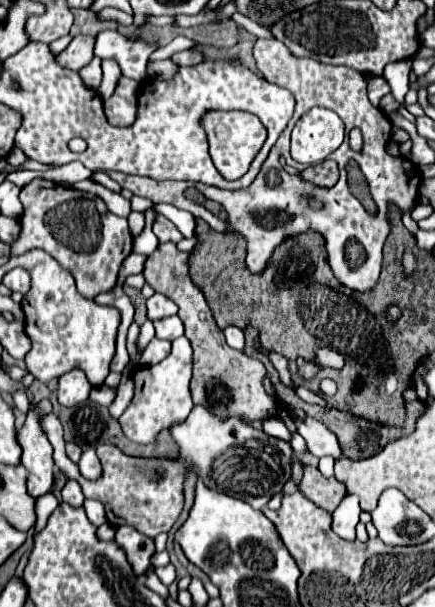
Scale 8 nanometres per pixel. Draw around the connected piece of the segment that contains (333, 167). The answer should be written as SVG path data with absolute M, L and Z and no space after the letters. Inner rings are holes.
M330 159L314 165L314 167L308 167L304 173L302 173L304 179L320 185L320 187L332 187L336 181L338 181L338 165Z

